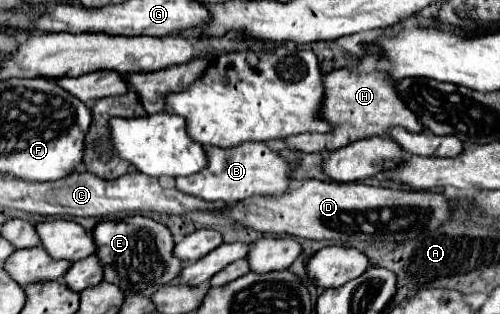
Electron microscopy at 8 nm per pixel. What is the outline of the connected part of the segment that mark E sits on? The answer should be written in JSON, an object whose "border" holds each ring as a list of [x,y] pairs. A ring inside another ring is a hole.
{"border":[[[145,216],[99,222],[93,230],[93,240],[97,242],[97,256],[103,264],[103,280],[119,286],[125,294],[151,296],[161,286],[173,282],[185,266],[185,262],[173,254],[175,242],[169,228]]]}

